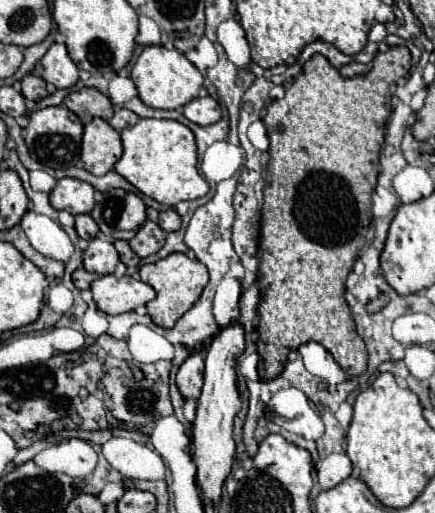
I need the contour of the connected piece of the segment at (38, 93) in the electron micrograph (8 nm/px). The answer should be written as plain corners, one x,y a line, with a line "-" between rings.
25,75
23,81
21,81
21,93
27,97
27,99
33,99
33,101
39,101
47,95
47,89
45,89
45,81
37,75

